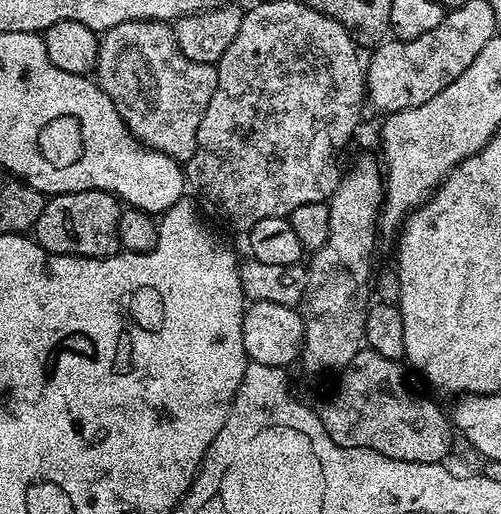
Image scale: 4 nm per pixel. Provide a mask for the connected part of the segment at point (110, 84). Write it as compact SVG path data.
M168 22L117 23L117 27L99 37L99 61L93 73L105 95L113 99L127 131L142 145L146 145L148 149L161 151L174 161L180 163L190 161L197 147L197 127L201 127L201 115L205 115L209 99L213 99L219 71L215 65L193 63L193 59L185 59L185 55L181 55L175 42L174 28Z

